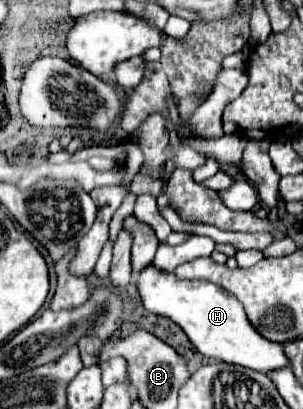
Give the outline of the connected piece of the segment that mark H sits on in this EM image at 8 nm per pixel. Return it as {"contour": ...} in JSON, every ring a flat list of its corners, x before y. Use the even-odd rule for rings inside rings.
{"contour":[[149,264,143,268,143,272,137,274,135,286,145,310,175,322,203,356,259,372,287,366,283,346,269,342,259,332,255,332,245,316,241,302,217,284,205,280,179,280,175,272,163,272,155,264]]}

